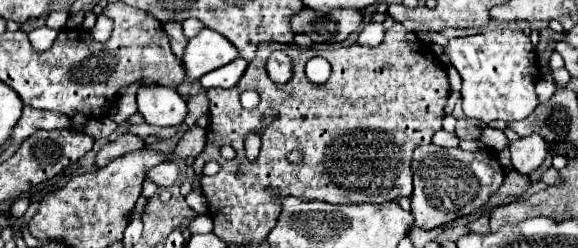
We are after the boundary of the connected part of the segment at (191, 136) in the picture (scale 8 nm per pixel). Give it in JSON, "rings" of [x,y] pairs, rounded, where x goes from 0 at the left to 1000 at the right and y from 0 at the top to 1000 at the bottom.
{"rings":[[[334,512],[330,528],[324,528],[310,585],[306,585],[306,625],[313,641],[324,641],[324,633],[341,633],[355,593],[355,520],[348,512]]]}

